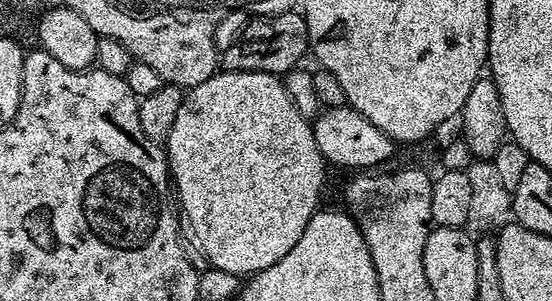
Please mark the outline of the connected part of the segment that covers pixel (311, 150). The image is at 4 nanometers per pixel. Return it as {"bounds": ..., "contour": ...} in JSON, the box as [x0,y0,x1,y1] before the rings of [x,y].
{"bounds":[166,71,326,275],"contour":[[[217,71],[217,72],[216,72],[216,74],[215,74],[215,75],[213,75],[213,76],[212,76],[212,77],[211,77],[211,78],[210,78],[210,79],[206,79],[206,83],[198,83],[198,84],[197,84],[197,85],[195,85],[195,87],[193,87],[193,89],[189,89],[189,90],[187,90],[187,92],[185,92],[185,94],[184,94],[184,102],[183,102],[183,103],[182,103],[182,107],[178,107],[178,119],[174,119],[174,127],[170,127],[170,135],[169,135],[169,136],[168,136],[168,139],[167,139],[167,142],[166,142],[166,156],[167,156],[167,159],[168,159],[168,172],[169,172],[169,174],[170,174],[170,181],[171,181],[171,184],[172,184],[172,185],[173,185],[173,186],[174,186],[174,193],[175,193],[175,196],[176,196],[176,193],[177,193],[177,195],[178,195],[178,196],[180,196],[180,205],[181,205],[181,206],[180,206],[180,205],[179,205],[179,208],[180,208],[180,209],[181,209],[181,210],[182,210],[182,213],[183,213],[183,209],[182,209],[182,208],[184,208],[184,213],[185,213],[185,215],[186,215],[186,216],[188,216],[188,225],[189,225],[189,227],[190,227],[190,228],[192,228],[192,233],[193,233],[193,235],[194,235],[194,236],[196,236],[196,237],[193,237],[193,238],[194,238],[194,241],[195,241],[195,244],[197,244],[197,245],[199,245],[199,247],[200,247],[200,250],[201,250],[201,251],[203,251],[203,252],[204,252],[204,253],[205,253],[205,254],[206,254],[206,256],[207,256],[207,257],[208,257],[208,263],[209,263],[209,266],[211,266],[211,268],[213,268],[213,269],[221,269],[221,270],[222,270],[222,271],[228,271],[228,272],[230,272],[230,273],[234,273],[234,274],[237,274],[237,275],[251,275],[251,274],[254,274],[254,273],[261,273],[261,272],[262,272],[262,271],[263,271],[263,270],[264,270],[264,269],[265,269],[265,268],[266,268],[266,267],[270,267],[270,266],[271,266],[271,265],[273,265],[273,264],[274,264],[274,263],[278,263],[278,262],[279,262],[279,261],[280,261],[280,260],[281,260],[281,259],[282,259],[282,255],[286,255],[286,251],[290,251],[290,247],[294,247],[294,243],[298,243],[298,239],[302,239],[302,231],[306,231],[306,223],[310,223],[310,219],[311,219],[311,218],[312,218],[312,217],[313,217],[313,216],[314,216],[314,214],[315,214],[315,213],[317,213],[317,212],[318,212],[318,206],[319,206],[319,205],[320,205],[320,204],[321,204],[321,202],[320,202],[320,203],[319,203],[319,201],[320,201],[320,188],[322,188],[322,187],[323,187],[323,185],[324,185],[324,169],[325,169],[325,170],[326,170],[326,162],[325,162],[325,159],[324,159],[324,157],[323,157],[323,156],[322,156],[322,155],[321,155],[321,153],[320,153],[320,152],[319,152],[319,151],[318,151],[318,143],[314,143],[314,131],[313,131],[313,130],[312,130],[312,121],[311,121],[311,120],[309,120],[309,118],[308,118],[308,117],[307,117],[307,116],[305,116],[305,114],[304,114],[304,113],[303,113],[303,112],[302,112],[302,109],[301,109],[301,113],[302,113],[302,114],[300,114],[300,109],[299,109],[299,107],[298,107],[298,106],[296,106],[296,105],[295,105],[295,103],[294,103],[294,102],[292,102],[292,97],[291,97],[291,95],[290,95],[290,94],[288,94],[288,89],[287,89],[287,88],[288,88],[288,89],[289,89],[289,86],[288,86],[288,85],[287,85],[287,84],[285,84],[285,82],[284,82],[284,81],[283,81],[283,80],[281,80],[281,78],[280,78],[280,77],[279,77],[279,76],[277,76],[277,74],[275,74],[275,73],[259,73],[259,72],[258,72],[258,71],[234,71],[234,72],[233,72],[233,73],[229,73],[229,72],[227,72],[227,71]]]}

